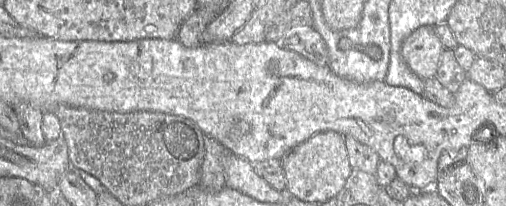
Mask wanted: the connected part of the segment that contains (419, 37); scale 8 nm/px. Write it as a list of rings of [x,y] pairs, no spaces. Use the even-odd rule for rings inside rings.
[[[424,25],[413,31],[402,43],[401,56],[422,80],[436,76],[444,51],[433,26]]]

